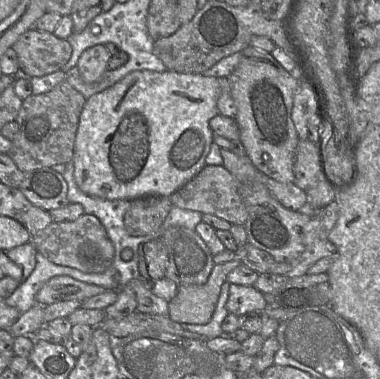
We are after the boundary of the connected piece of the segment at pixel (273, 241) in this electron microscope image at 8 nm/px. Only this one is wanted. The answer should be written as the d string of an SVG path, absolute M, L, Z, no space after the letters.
M220 149L223 166L237 179L238 192L247 210L244 227L247 241L251 245L268 252L276 262L290 263L304 251L303 233L310 216L300 210L284 207L268 190L266 185L255 180L259 171L245 154L236 155L227 149Z

